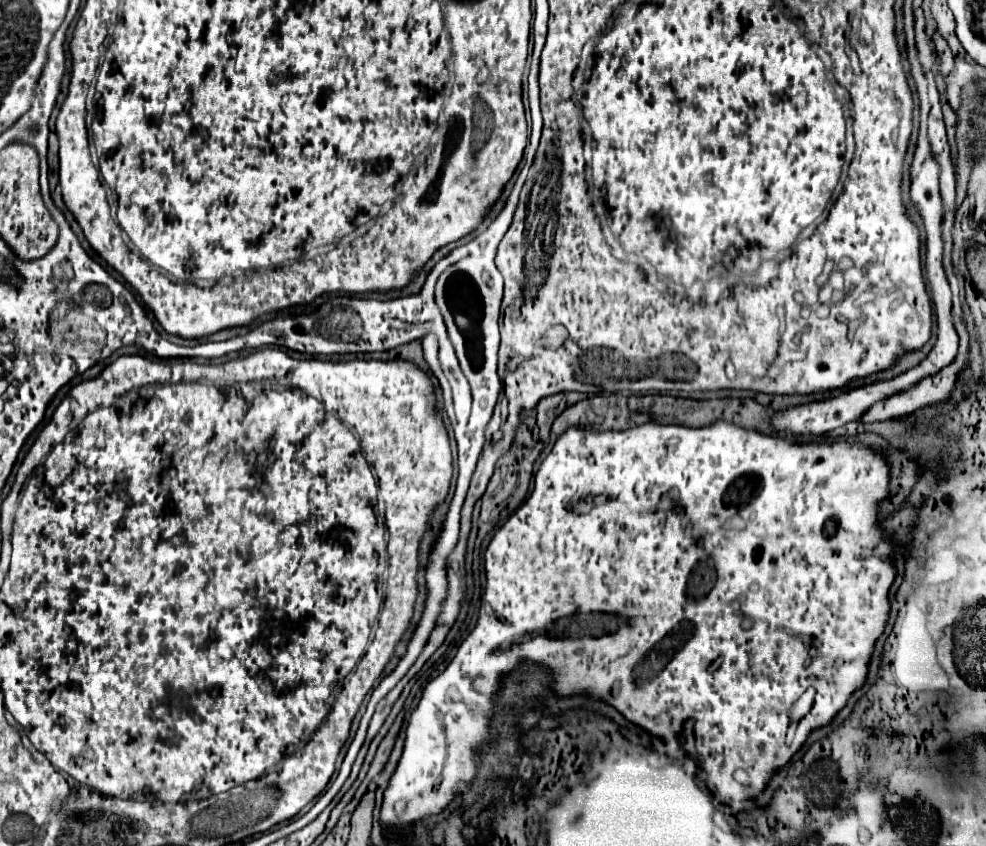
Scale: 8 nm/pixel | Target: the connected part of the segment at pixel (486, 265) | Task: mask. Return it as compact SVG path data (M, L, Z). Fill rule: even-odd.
M490 250L490 254L470 254L470 258L462 258L462 262L456 262L454 266L445 269L435 286L435 302L442 312L442 318L448 328L450 342L454 344L456 356L460 360L462 372L472 386L472 398L474 398L472 412L478 412L476 416L470 418L466 432L462 436L456 436L458 480L456 480L456 492L454 492L452 504L450 504L450 510L462 510L470 478L474 474L478 456L484 446L484 426L488 424L488 420L492 416L492 410L494 410L502 389L500 376L496 372L496 354L498 354L498 344L500 344L498 320L500 320L504 282L502 282L500 270L494 264L494 258L496 258L496 250ZM449 278L450 292L445 292ZM440 296L446 296L446 298L440 298Z

